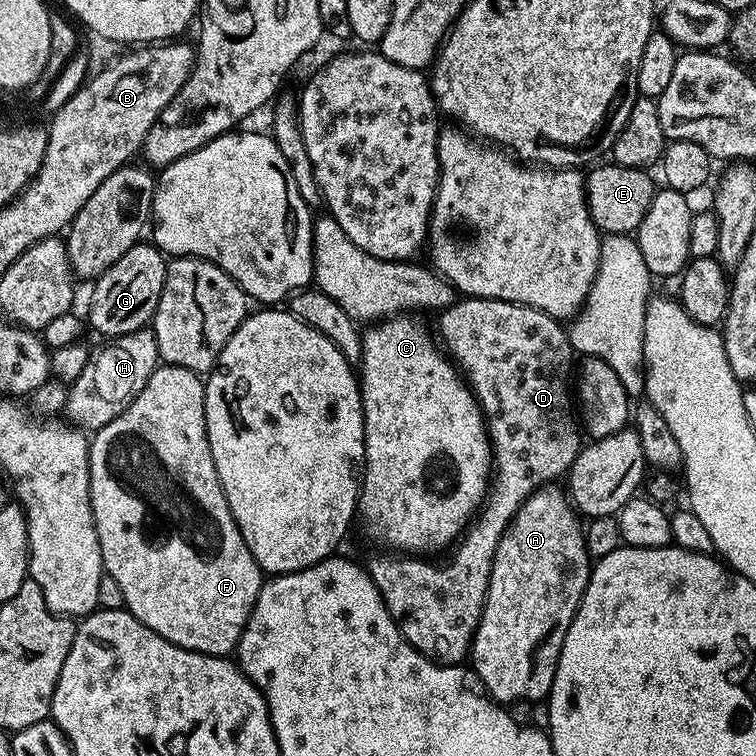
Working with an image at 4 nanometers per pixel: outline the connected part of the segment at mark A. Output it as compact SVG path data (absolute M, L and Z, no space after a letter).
M545 486L537 490L530 498L526 498L526 502L518 510L518 514L514 514L514 518L508 523L508 529L502 534L502 538L496 547L494 562L492 563L492 573L490 574L490 582L488 583L488 593L484 599L484 609L480 615L476 633L472 636L472 647L470 649L471 671L474 673L477 681L480 679L484 683L482 685L483 691L501 706L511 706L518 700L540 702L551 692L554 674L556 673L556 663L560 657L562 642L566 638L566 630L570 630L570 622L578 610L580 599L588 585L590 557L588 555L588 547L584 544L585 529L582 527L581 517L578 515L576 509L572 507L571 500L568 499L567 491L563 487L556 487L560 486Z

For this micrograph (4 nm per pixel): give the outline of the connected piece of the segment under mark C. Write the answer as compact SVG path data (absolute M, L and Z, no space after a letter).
M412 314L389 316L371 325L369 332L363 333L360 342L360 362L358 383L360 400L364 404L364 462L362 465L362 483L358 501L358 520L364 523L364 532L372 540L385 544L385 549L395 550L400 554L425 554L440 552L443 548L451 549L464 535L477 512L480 511L484 497L488 494L494 465L492 462L492 441L488 438L488 425L480 403L472 393L467 380L459 368L442 351L441 345L419 324Z

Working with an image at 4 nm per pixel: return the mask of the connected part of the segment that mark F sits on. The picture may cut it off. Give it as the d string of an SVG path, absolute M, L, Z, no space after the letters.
M173 364L158 366L150 382L106 426L91 437L90 506L107 576L122 589L124 608L154 634L208 656L235 653L262 583L262 569L250 554L226 502L210 454L204 413L205 381Z

